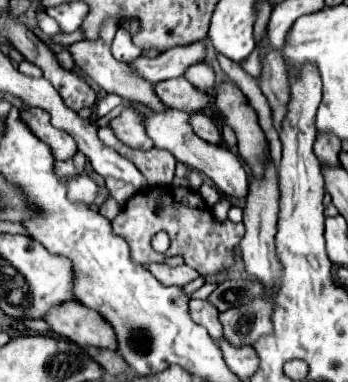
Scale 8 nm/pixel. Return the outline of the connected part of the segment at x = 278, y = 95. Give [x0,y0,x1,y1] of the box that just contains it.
[260,50,290,132]

